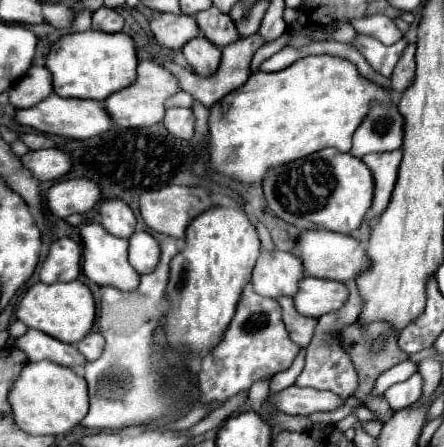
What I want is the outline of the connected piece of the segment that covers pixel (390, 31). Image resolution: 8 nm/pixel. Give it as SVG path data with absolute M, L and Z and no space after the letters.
M369 16L369 18L353 18L351 20L353 28L357 32L363 32L363 34L371 34L375 38L379 38L383 44L395 44L397 40L403 38L401 30L393 24L391 18L387 16Z

